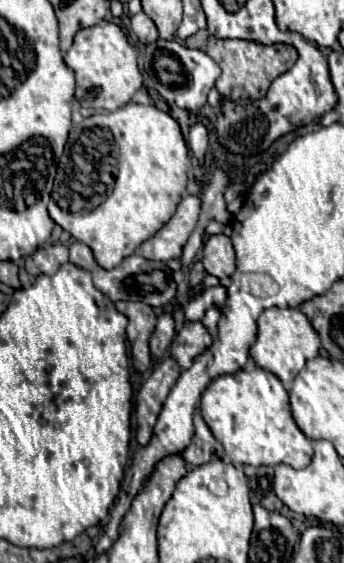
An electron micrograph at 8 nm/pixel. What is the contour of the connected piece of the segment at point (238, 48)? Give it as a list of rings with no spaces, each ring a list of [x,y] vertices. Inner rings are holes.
[[[201,31],[201,33],[195,33],[185,43],[187,47],[203,49],[211,59],[219,63],[219,67],[223,69],[223,75],[217,79],[217,91],[223,97],[229,97],[233,101],[239,101],[243,97],[261,99],[267,93],[271,81],[281,73],[285,73],[289,67],[287,59],[281,55],[281,49],[277,45],[263,45],[263,43],[245,41],[245,39],[217,39],[207,31]],[[201,33],[203,33],[203,41],[201,41]]]

